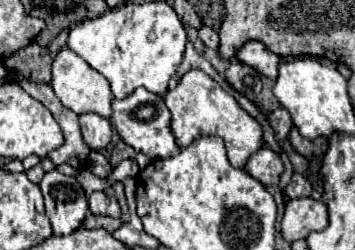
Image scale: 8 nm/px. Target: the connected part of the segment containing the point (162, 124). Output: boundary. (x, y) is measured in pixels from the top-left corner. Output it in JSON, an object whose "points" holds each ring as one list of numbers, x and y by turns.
{"points":[[138,88,138,90,134,90,132,96,128,96,124,100,114,100,112,110,114,110,112,124,116,126,122,140,128,146,132,146,136,152,142,152,152,160,172,158,172,156,182,152,182,146,176,144,176,138,172,136,172,130,168,128,170,112,168,112,162,96,152,94,152,92,144,90,144,88]]}

